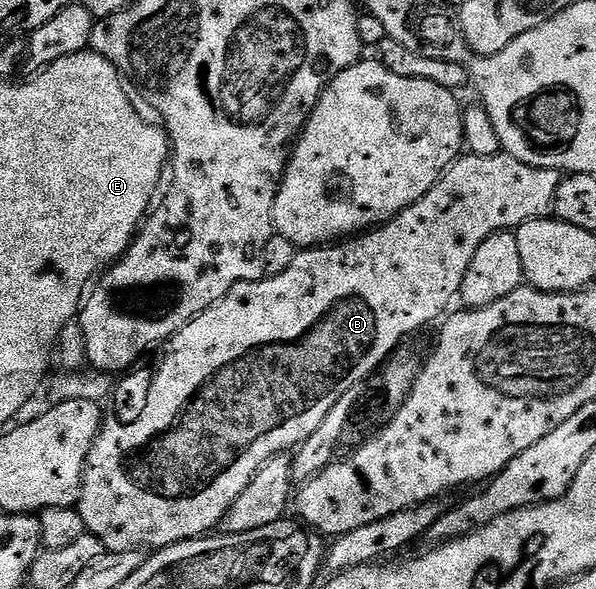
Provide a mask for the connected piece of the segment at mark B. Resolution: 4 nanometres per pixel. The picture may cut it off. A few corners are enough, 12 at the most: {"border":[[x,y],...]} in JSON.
{"border":[[465,154],[126,371],[75,505],[212,533],[562,173]]}

